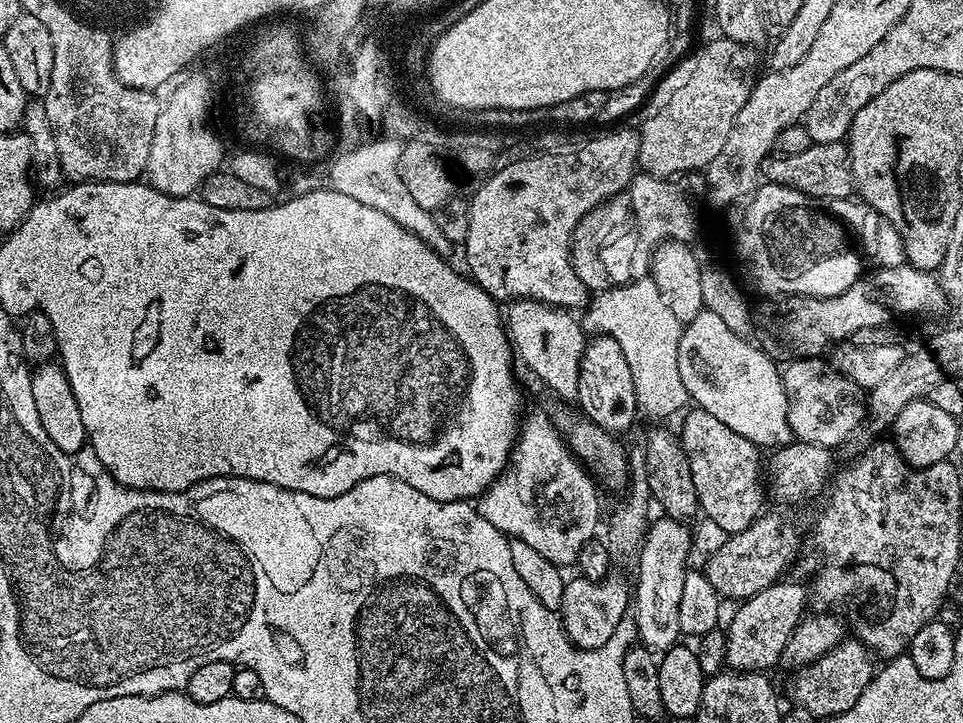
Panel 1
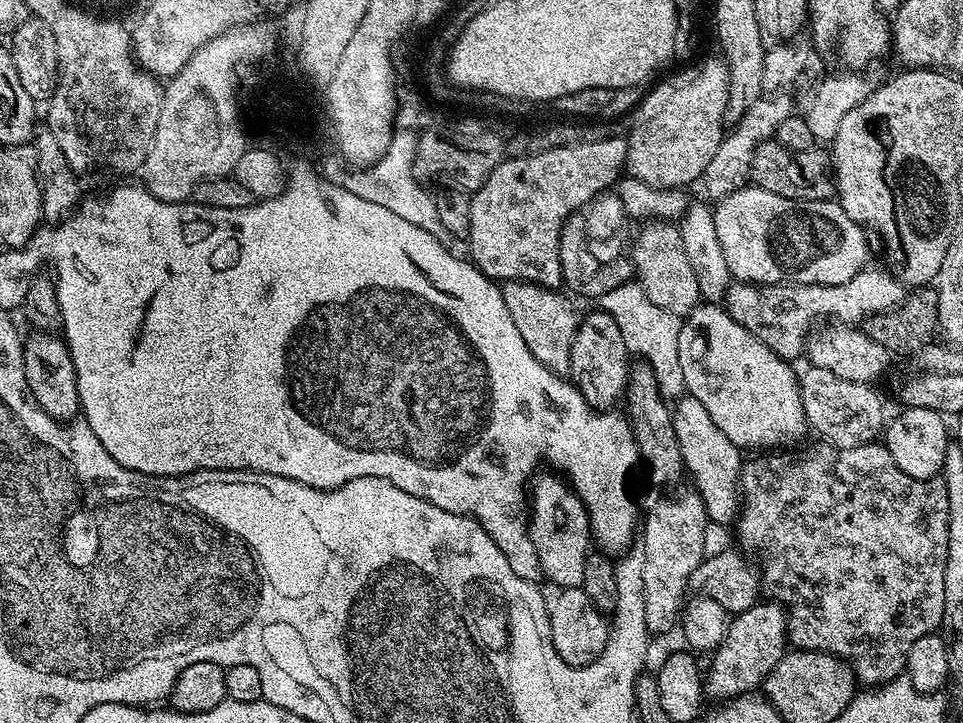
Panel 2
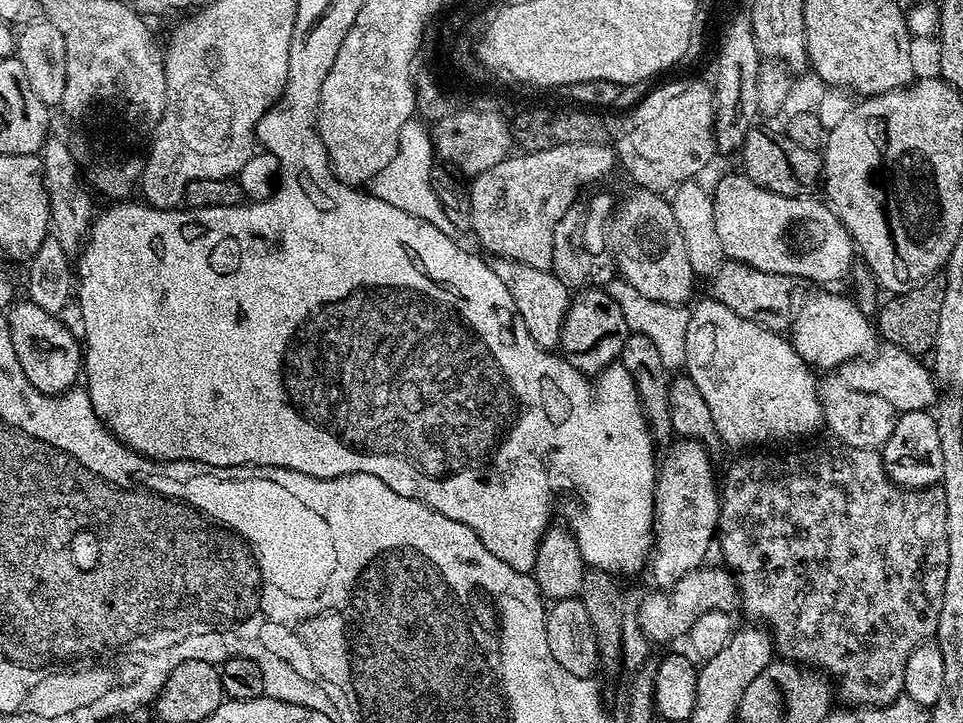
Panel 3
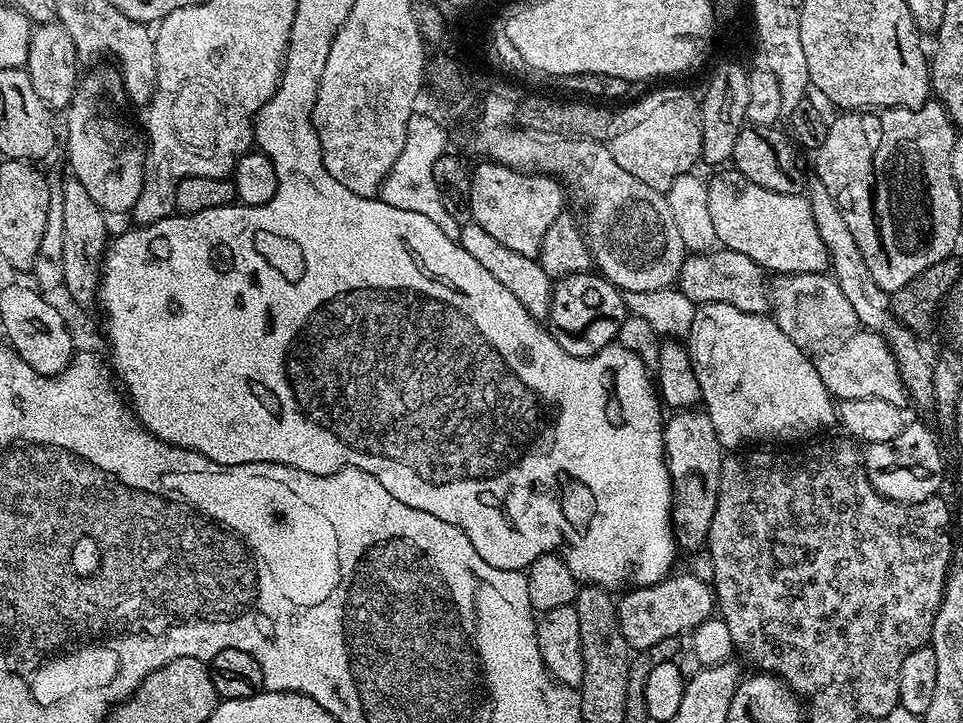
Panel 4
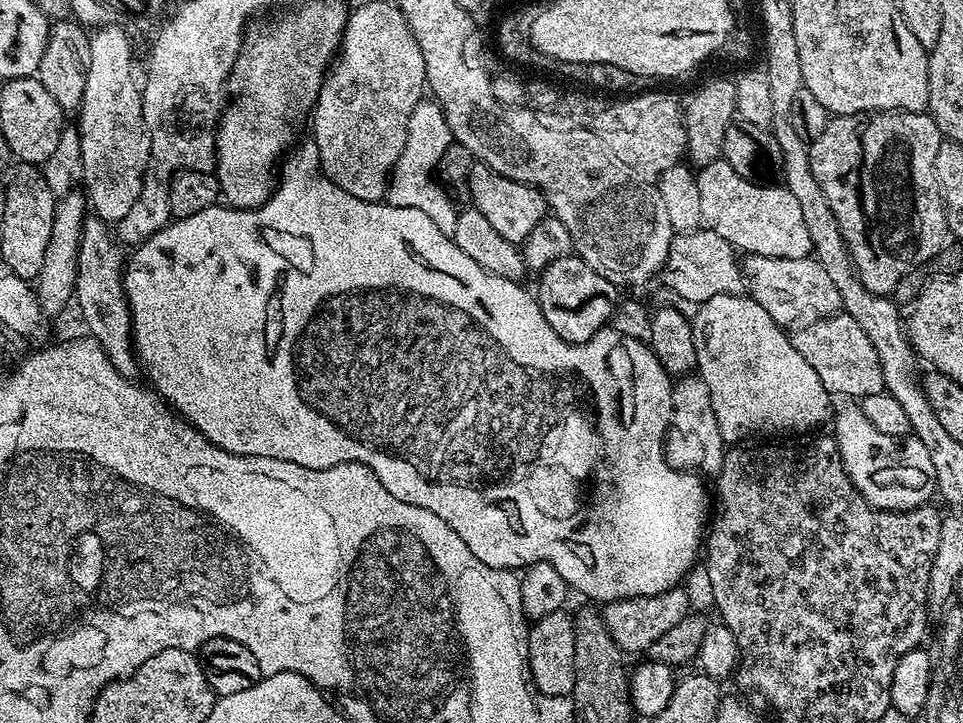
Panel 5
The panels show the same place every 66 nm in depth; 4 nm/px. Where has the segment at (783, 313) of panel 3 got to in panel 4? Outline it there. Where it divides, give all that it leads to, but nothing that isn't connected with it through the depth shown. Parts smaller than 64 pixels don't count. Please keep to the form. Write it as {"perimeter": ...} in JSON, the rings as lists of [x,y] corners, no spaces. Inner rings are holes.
{"perimeter":[[[720,246],[707,254],[689,255],[680,272],[678,287],[692,303],[729,304],[743,312],[767,313],[770,308],[770,284],[765,269],[755,264],[746,254]]]}

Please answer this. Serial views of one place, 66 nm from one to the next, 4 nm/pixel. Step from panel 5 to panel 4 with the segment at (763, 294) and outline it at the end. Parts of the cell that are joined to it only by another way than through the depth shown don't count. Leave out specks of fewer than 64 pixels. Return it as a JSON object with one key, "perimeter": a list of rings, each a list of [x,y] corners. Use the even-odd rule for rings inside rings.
{"perimeter":[[[794,272],[781,275],[779,280],[780,285],[777,288],[775,285],[774,288],[774,319],[776,325],[786,334],[786,338],[790,338],[799,348],[813,350],[819,344],[826,343],[831,336],[844,331],[847,333],[857,327],[854,306],[850,306],[846,294],[842,294],[838,282],[831,275],[824,272]]]}

